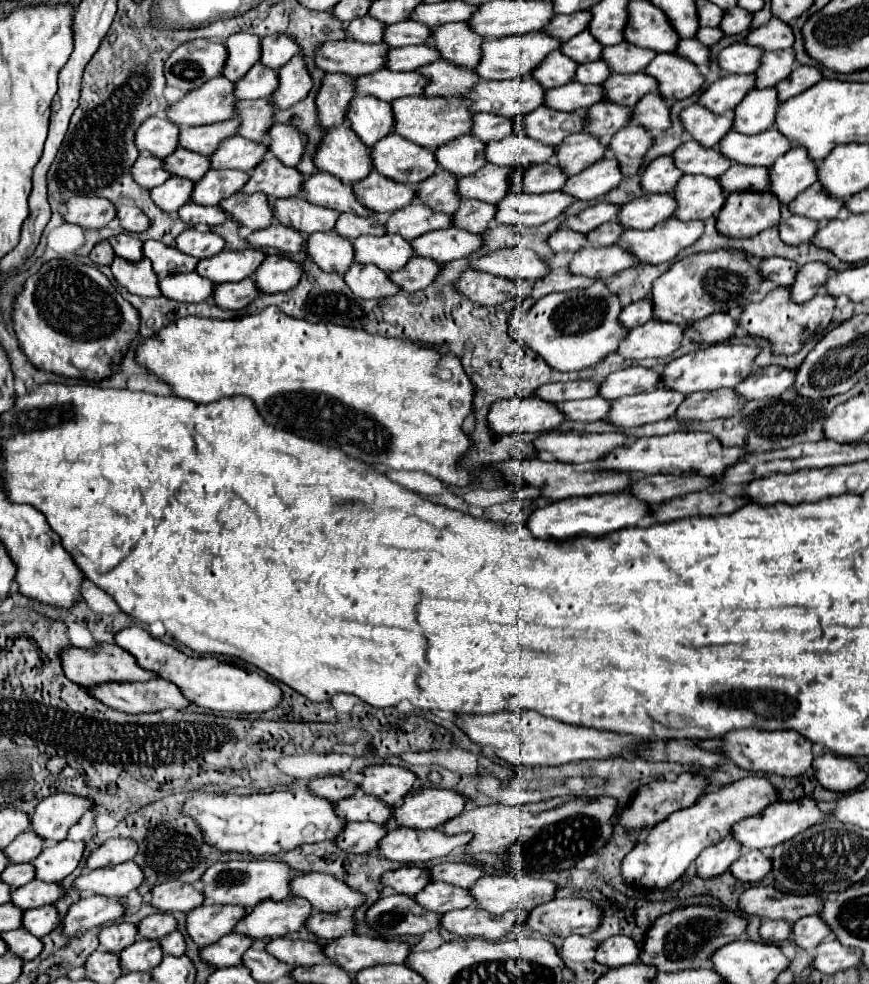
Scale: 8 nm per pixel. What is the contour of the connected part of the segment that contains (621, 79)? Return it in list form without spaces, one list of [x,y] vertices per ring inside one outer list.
[[[614,73],[610,75],[610,79],[606,79],[604,87],[606,91],[610,91],[608,101],[626,103],[628,107],[634,107],[646,93],[658,91],[658,81],[648,73]]]

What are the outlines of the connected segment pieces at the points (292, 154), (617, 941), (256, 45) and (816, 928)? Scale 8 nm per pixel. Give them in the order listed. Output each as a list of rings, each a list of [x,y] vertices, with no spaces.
[[[274,123],[270,129],[270,151],[282,159],[286,165],[298,165],[306,149],[306,135],[294,127],[284,123]]]
[[[616,935],[606,939],[596,953],[596,961],[608,967],[630,965],[630,963],[636,963],[638,959],[640,959],[640,947],[636,945],[634,939],[626,935]]]
[[[250,33],[230,35],[226,47],[228,47],[228,61],[226,61],[226,71],[222,75],[230,81],[242,79],[246,71],[250,71],[250,67],[260,61],[262,55],[260,37]]]
[[[810,915],[798,919],[792,927],[792,933],[794,941],[800,947],[804,947],[806,951],[814,951],[824,941],[824,937],[830,935],[830,927],[822,919],[818,919],[818,915]]]

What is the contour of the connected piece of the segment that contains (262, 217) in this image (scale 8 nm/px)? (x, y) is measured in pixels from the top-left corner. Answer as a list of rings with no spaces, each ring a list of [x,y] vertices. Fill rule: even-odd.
[[[238,193],[230,199],[224,199],[220,207],[240,223],[244,223],[250,229],[262,229],[268,227],[274,221],[274,207],[270,205],[270,197],[262,193]]]

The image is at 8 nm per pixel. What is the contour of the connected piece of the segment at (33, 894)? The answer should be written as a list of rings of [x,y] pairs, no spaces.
[[[30,881],[26,887],[14,889],[12,901],[20,909],[32,909],[32,907],[44,907],[54,905],[64,897],[64,887],[60,883],[44,883],[44,881]]]

